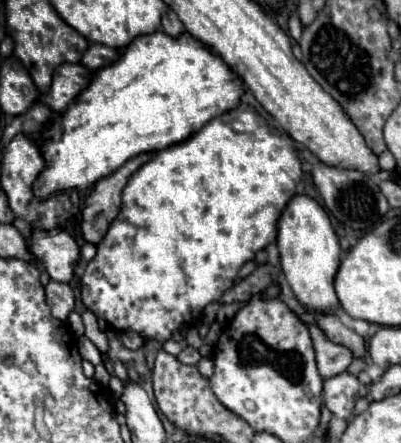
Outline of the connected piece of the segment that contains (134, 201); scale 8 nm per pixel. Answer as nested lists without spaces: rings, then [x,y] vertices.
[[[253,107],[247,111],[235,109],[231,113],[223,113],[215,119],[211,119],[201,131],[193,133],[189,139],[185,139],[177,145],[171,145],[171,147],[159,151],[151,161],[147,161],[143,167],[139,167],[133,173],[133,177],[129,179],[129,183],[123,191],[123,201],[121,201],[117,217],[109,225],[109,231],[105,233],[105,237],[97,243],[97,255],[93,257],[91,263],[87,263],[85,275],[81,279],[83,305],[87,309],[91,309],[95,313],[95,317],[105,321],[109,327],[113,327],[117,331],[123,331],[123,329],[135,331],[145,341],[157,341],[159,345],[163,345],[167,339],[171,339],[173,331],[177,331],[181,327],[195,325],[201,317],[203,307],[209,305],[211,301],[217,301],[221,297],[221,293],[235,283],[241,265],[245,261],[253,259],[257,251],[265,249],[269,243],[275,241],[277,219],[279,219],[283,207],[287,205],[287,201],[297,193],[295,183],[299,179],[301,179],[301,159],[299,159],[299,153],[293,147],[291,139],[285,137],[283,133],[279,133],[277,129],[273,129],[261,115],[257,115],[257,111]]]

